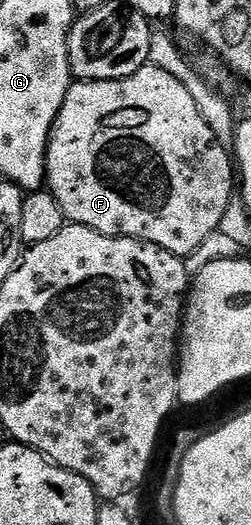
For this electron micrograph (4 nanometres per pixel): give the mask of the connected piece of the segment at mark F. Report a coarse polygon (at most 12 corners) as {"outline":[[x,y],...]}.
{"outline":[[146,65],[73,81],[46,189],[69,223],[191,256],[234,158]]}

